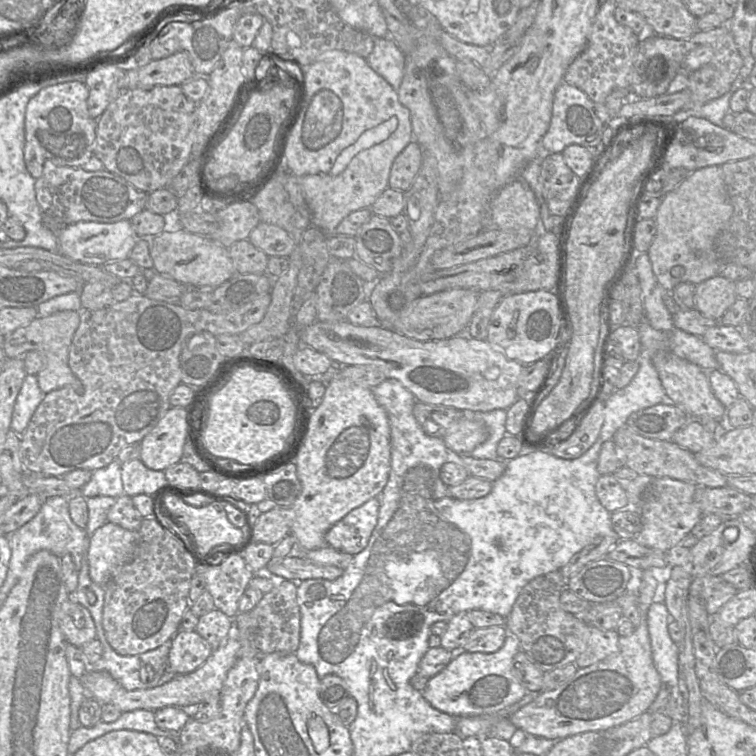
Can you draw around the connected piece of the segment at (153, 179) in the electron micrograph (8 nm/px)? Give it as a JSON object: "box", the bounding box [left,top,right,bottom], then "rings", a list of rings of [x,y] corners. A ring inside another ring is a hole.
{"box":[94,86,197,193],"rings":[[[180,86],[123,90],[97,119],[94,155],[108,170],[145,193],[166,187],[191,160],[197,103],[189,100]]]}

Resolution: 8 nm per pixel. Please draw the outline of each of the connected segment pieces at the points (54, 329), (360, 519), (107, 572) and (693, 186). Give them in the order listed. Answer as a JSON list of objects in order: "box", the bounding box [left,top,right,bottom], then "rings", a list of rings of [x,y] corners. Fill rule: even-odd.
[{"box":[2,310,83,394],"rings":[[[64,310],[46,317],[36,317],[28,325],[6,335],[2,347],[7,358],[22,357],[28,351],[38,351],[43,355],[43,366],[36,376],[38,385],[44,393],[70,386],[78,394],[82,394],[83,384],[68,364],[70,345],[79,324],[80,312],[74,310]]]},{"box":[326,498,379,556],"rings":[[[372,498],[350,511],[326,532],[326,544],[352,556],[360,553],[376,527],[379,507],[378,499]]]},{"box":[88,522,138,586],"rings":[[[111,522],[99,527],[89,539],[88,565],[91,580],[100,586],[105,586],[132,559],[138,539],[138,531],[126,530]]]},{"box":[647,166,733,292],"rings":[[[706,166],[691,172],[676,189],[662,196],[655,216],[657,232],[647,253],[654,275],[665,291],[671,292],[681,282],[691,282],[697,285],[711,277],[720,275],[729,263],[724,263],[718,258],[714,250],[714,241],[732,214],[733,206],[727,193],[721,166]],[[675,266],[684,267],[683,276],[672,274],[672,269]]]}]

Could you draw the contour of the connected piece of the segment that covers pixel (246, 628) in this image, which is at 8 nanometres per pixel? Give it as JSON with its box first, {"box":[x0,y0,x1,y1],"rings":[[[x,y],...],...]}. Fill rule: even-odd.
{"box":[233,580,300,654],"rings":[[[278,580],[275,587],[263,595],[255,608],[236,615],[233,619],[233,630],[236,632],[237,639],[239,633],[246,633],[247,638],[264,654],[280,651],[295,653],[300,643],[300,623],[297,583]]]}

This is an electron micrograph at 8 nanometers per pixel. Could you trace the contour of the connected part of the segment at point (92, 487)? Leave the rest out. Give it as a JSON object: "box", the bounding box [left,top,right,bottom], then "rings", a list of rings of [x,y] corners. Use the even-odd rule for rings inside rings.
{"box":[80,458,124,499],"rings":[[[116,458],[105,467],[92,471],[91,479],[80,489],[80,493],[85,498],[110,496],[117,499],[124,494],[121,471],[122,463]]]}

